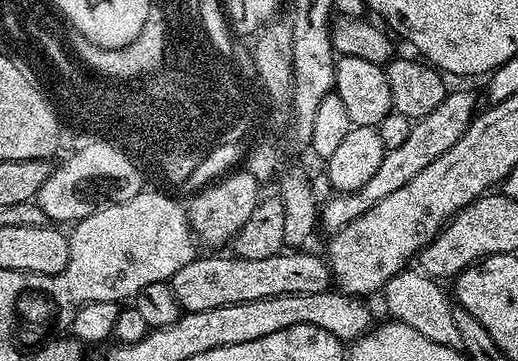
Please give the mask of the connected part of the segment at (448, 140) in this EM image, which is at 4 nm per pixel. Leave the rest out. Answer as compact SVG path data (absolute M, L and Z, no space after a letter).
M449 91L444 100L438 102L435 110L430 110L430 114L426 114L426 118L413 123L410 138L406 138L406 142L402 142L402 146L385 151L382 166L378 166L378 171L370 178L370 182L366 182L366 186L362 186L356 192L341 192L333 195L333 200L325 208L323 205L322 224L328 227L327 231L333 233L337 232L339 228L345 228L350 222L354 222L354 218L358 218L363 212L370 210L370 206L382 202L382 198L394 194L394 190L398 190L399 187L406 186L406 182L410 182L410 178L414 178L414 174L426 170L426 166L430 166L430 162L434 162L434 158L446 154L446 150L450 150L450 146L454 146L454 142L458 142L458 138L462 138L462 134L471 124L472 118L477 115L477 112L476 100L470 93Z

